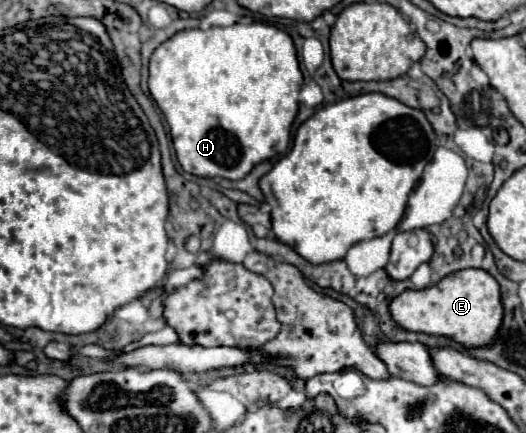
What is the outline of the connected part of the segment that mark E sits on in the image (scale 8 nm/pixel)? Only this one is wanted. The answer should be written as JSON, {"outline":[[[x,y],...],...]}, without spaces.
{"outline":[[[460,269],[446,275],[432,287],[406,289],[388,303],[392,321],[406,329],[428,335],[450,337],[466,349],[488,347],[498,337],[502,325],[502,297],[498,281],[484,269]]]}

